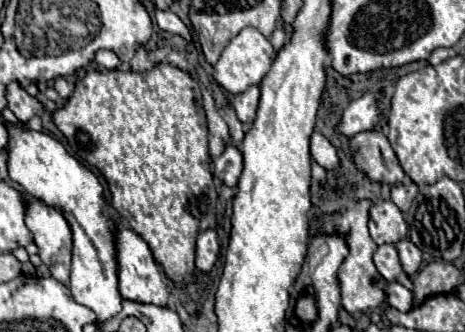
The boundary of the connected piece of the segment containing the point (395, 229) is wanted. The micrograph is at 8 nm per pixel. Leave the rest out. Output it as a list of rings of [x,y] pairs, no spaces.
[[[382,200],[370,206],[370,220],[368,220],[372,240],[380,244],[396,244],[406,238],[408,226],[402,218],[400,208],[392,200]]]

